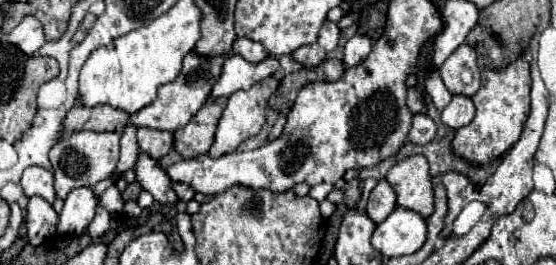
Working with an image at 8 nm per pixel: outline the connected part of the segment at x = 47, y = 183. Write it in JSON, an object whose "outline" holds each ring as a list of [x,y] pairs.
{"outline":[[[30,166],[30,168],[24,170],[24,174],[22,174],[22,188],[24,188],[24,194],[28,198],[30,196],[42,196],[50,204],[56,198],[54,174],[50,170],[46,170],[46,168],[40,168],[40,166]]]}

